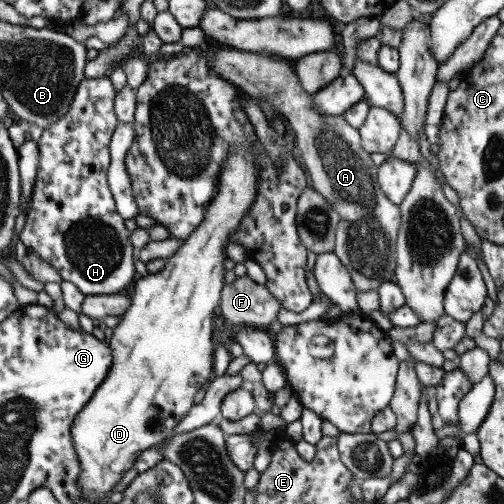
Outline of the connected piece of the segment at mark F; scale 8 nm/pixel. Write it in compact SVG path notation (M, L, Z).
M247 275L235 277L229 285L224 285L218 306L221 310L219 318L230 322L232 326L247 325L265 331L269 330L269 324L276 319L277 310L282 307L280 302L269 294L264 284L255 283Z

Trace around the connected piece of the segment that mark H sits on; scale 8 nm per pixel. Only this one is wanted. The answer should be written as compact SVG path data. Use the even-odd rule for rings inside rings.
M108 75L101 78L84 78L79 82L69 108L57 122L42 130L38 140L38 169L29 211L24 214L24 226L19 240L27 253L36 254L43 262L52 266L63 281L69 281L87 295L120 293L133 282L135 249L130 243L130 232L125 229L123 219L117 214L110 193L106 170L110 161L108 144L118 122L113 112L116 92Z

